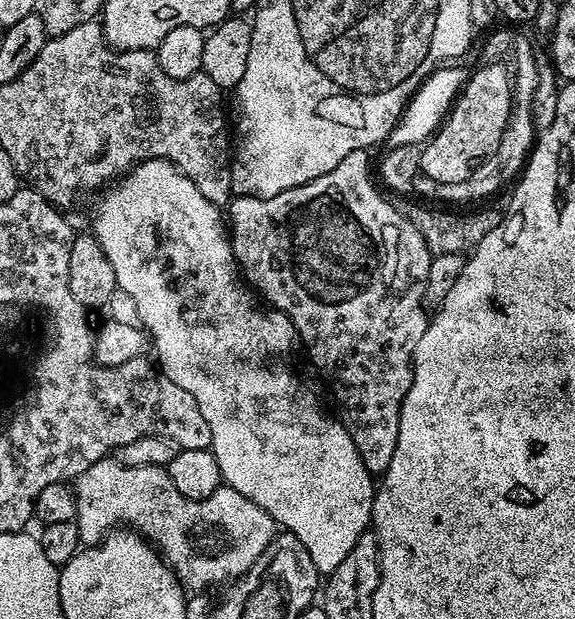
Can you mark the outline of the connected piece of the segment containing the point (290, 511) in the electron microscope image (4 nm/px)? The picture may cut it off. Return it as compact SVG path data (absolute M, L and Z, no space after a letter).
M149 158L134 166L129 173L122 174L105 192L106 194L97 202L97 215L93 218L91 233L97 238L103 252L115 268L117 289L128 292L134 298L135 304L139 304L141 324L151 339L152 349L154 351L157 349L156 361L159 363L161 373L175 384L179 384L179 388L195 396L199 404L199 412L203 412L203 420L207 420L207 424L211 427L211 449L215 460L219 460L224 485L235 488L235 492L259 504L259 508L266 510L278 527L294 534L303 544L303 548L307 548L318 575L333 574L335 568L339 568L339 564L347 560L347 552L355 548L359 536L363 536L370 529L375 478L363 464L359 456L359 448L355 448L355 440L351 440L351 436L340 421L336 417L328 418L327 415L321 414L321 406L313 399L312 392L289 371L285 357L292 352L293 342L295 346L296 328L281 310L266 308L262 305L255 297L254 291L244 281L236 282L233 279L233 270L235 274L233 243L227 233L227 222L222 211L214 202L209 202L207 196L203 196L201 187L192 182L173 162L169 162L166 158Z

